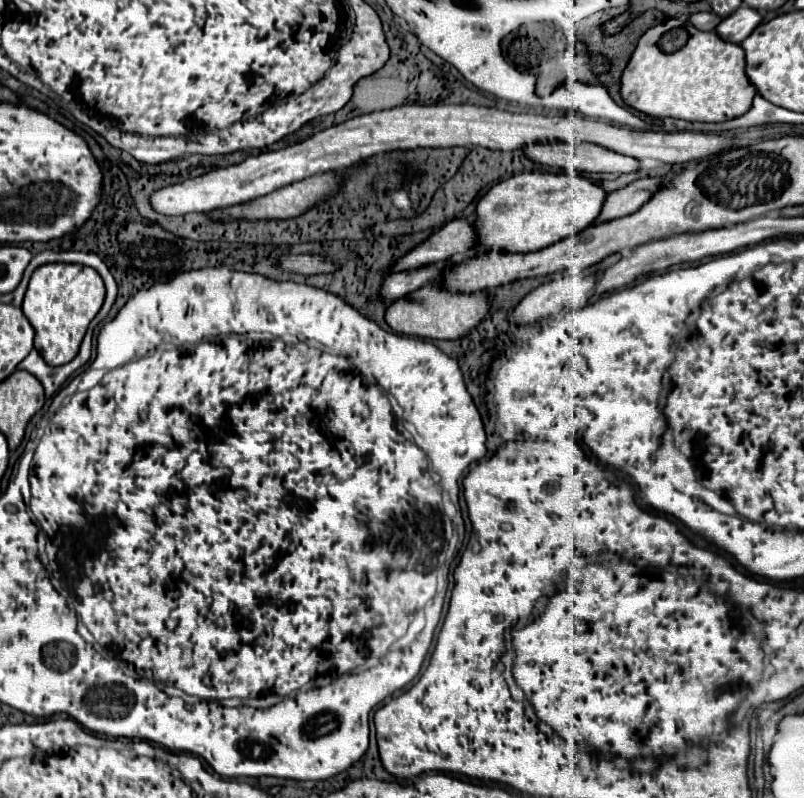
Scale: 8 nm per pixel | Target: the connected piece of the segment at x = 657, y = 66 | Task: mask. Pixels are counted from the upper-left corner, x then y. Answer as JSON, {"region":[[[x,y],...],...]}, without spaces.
{"region":[[[669,19],[667,23],[655,25],[647,29],[625,71],[621,77],[621,97],[623,101],[651,117],[673,117],[685,121],[703,121],[703,123],[719,123],[725,119],[735,119],[749,111],[749,105],[757,93],[757,89],[749,83],[745,75],[745,51],[741,45],[733,45],[729,41],[721,41],[715,31],[699,31],[691,23],[675,23]]]}

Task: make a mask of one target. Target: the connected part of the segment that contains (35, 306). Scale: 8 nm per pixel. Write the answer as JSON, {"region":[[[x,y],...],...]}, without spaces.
{"region":[[[49,263],[39,267],[27,287],[23,313],[35,329],[35,349],[51,365],[59,367],[71,361],[85,337],[91,319],[105,301],[105,285],[97,271],[73,263]]]}

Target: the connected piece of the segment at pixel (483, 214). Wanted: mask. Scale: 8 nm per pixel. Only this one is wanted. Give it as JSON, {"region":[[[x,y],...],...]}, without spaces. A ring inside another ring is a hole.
{"region":[[[519,173],[507,181],[493,185],[477,203],[473,227],[477,241],[467,257],[487,251],[501,253],[533,253],[545,249],[569,235],[589,227],[601,211],[605,191],[589,179],[573,173]],[[497,205],[509,205],[505,213],[495,213]]]}

